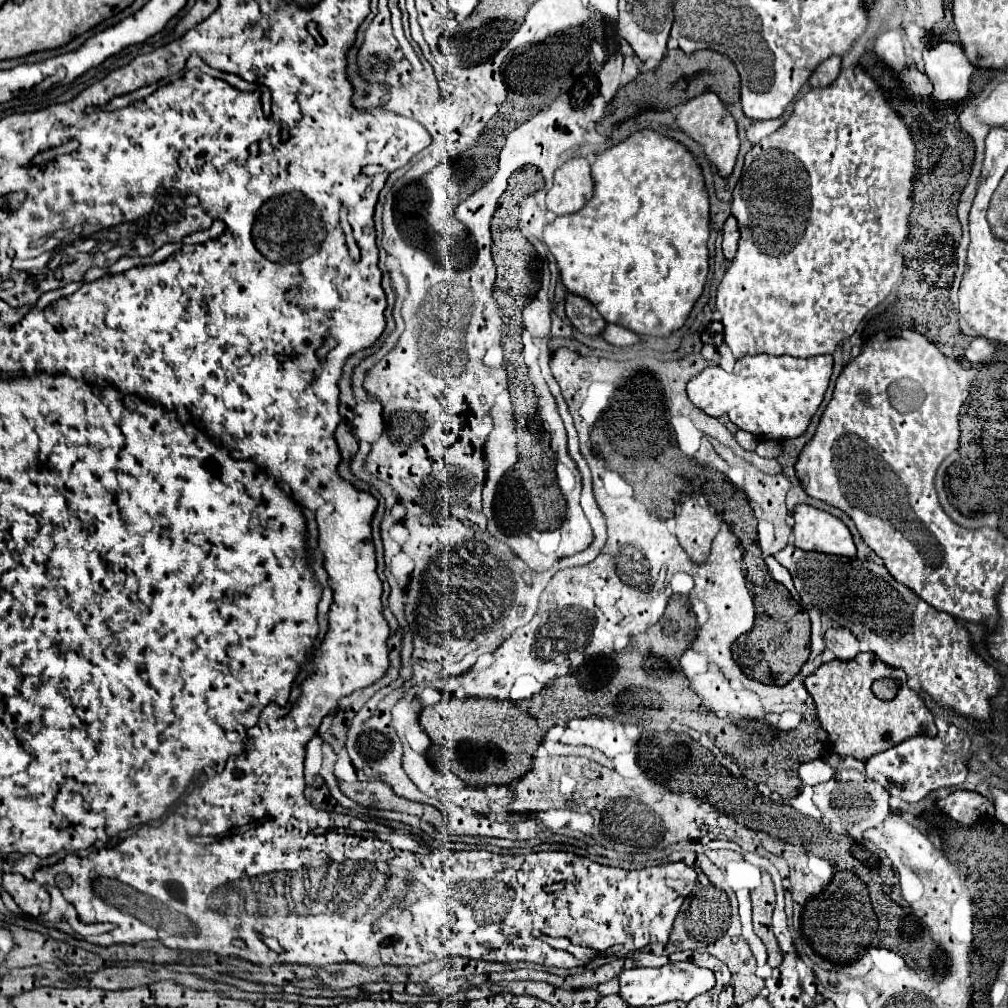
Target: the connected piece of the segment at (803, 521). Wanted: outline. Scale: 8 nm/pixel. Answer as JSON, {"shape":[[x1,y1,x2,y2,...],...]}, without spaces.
{"shape":[[797,505,793,519,793,537,799,549,845,557,855,555,853,537,841,519,809,505]]}

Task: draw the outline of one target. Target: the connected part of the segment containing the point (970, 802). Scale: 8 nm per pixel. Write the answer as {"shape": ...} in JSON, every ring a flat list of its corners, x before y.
{"shape":[[953,791,949,793,949,801,941,799,937,805,943,813,963,825,973,825,981,815,993,815,995,811,993,803,975,791]]}

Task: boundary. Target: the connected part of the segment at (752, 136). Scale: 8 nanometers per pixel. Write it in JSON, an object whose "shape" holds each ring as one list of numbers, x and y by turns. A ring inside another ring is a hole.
{"shape":[[771,119,771,121,753,121,753,125,747,129,747,139,755,145,763,137,775,133,783,125,783,119]]}

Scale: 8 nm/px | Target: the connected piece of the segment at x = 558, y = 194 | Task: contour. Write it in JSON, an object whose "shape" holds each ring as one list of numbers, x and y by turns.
{"shape":[[571,159,563,167,555,171,555,183,547,193,547,209,555,215,569,215,577,213,589,199,593,197,593,177,587,159]]}

